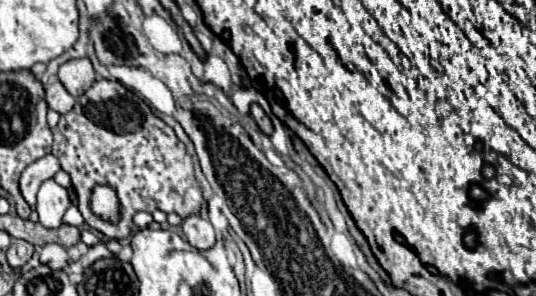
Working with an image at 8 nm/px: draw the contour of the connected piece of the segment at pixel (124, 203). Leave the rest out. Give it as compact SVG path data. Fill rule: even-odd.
M96 80L82 96L78 96L76 106L60 116L60 122L52 132L52 154L72 178L72 186L80 200L78 210L86 224L100 230L104 236L114 240L128 238L132 232L132 216L138 210L176 212L182 218L200 214L202 190L194 178L194 166L186 146L142 98L126 90L118 80ZM100 184L114 188L118 196L118 222L106 222L90 210L92 190Z

